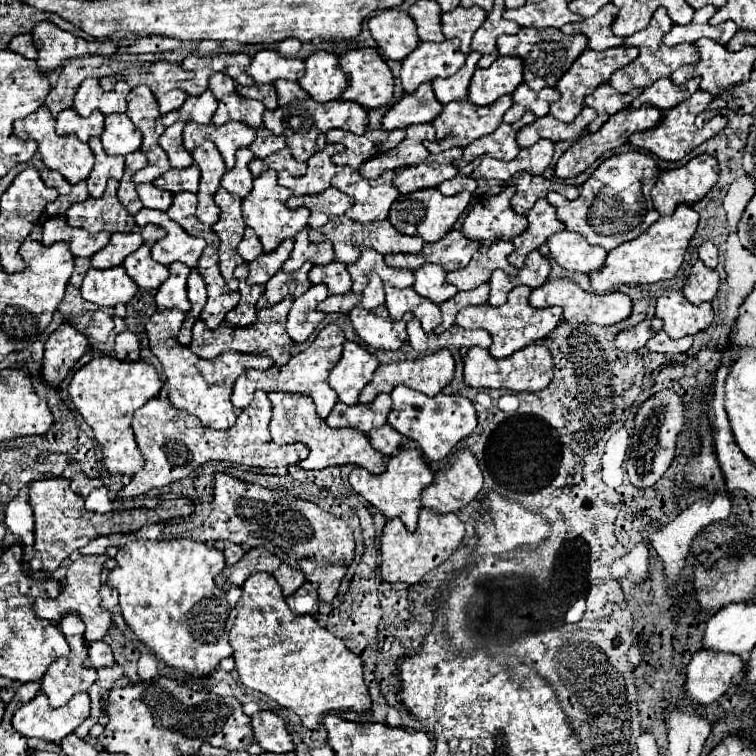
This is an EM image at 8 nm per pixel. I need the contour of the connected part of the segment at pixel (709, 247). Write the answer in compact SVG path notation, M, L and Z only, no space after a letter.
M704 241L702 245L700 245L700 249L698 249L698 255L700 255L700 259L708 265L708 267L716 267L718 265L718 249L714 247L714 243L712 241Z

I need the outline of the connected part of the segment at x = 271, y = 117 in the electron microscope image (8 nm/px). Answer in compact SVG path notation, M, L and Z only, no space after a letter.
M270 83L260 85L260 93L264 95L262 103L266 105L266 109L274 109L274 111L264 113L264 127L270 129L274 135L286 137L286 147L292 151L292 157L296 161L308 161L316 151L324 149L326 131L332 127L348 129L356 135L362 135L366 131L366 109L360 107L358 103L340 101L340 99L328 101L328 103L318 103L314 99L306 99L306 101L296 101L296 103L278 107L278 97L276 97L274 85L270 85Z

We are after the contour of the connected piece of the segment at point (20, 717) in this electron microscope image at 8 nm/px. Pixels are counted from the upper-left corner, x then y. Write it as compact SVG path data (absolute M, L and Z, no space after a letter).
M38 693L32 701L22 705L12 719L16 731L26 737L40 737L44 741L58 743L70 735L90 715L88 693L76 693L68 705L54 709L48 705L48 697Z

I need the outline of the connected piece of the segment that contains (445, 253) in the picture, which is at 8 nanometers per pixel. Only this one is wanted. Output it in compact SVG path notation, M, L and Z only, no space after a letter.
M452 229L446 233L444 239L426 243L420 253L414 255L398 253L398 255L386 255L384 259L390 267L398 267L398 269L418 269L424 263L438 263L446 271L454 271L466 267L478 247L480 243L474 243L466 239L460 231Z

